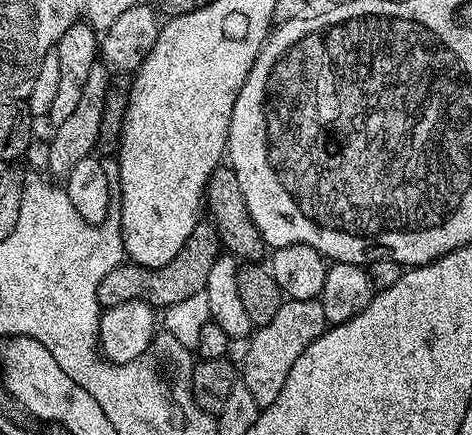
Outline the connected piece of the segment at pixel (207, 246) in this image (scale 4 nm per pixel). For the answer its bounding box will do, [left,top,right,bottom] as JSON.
[97,220,222,308]

